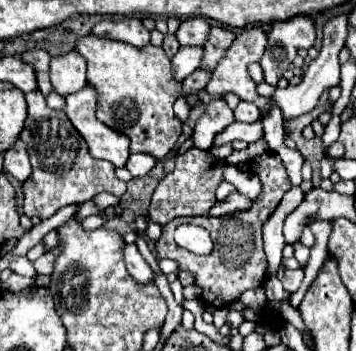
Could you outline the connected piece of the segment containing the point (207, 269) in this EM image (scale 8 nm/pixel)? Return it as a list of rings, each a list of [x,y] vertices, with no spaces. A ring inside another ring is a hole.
[[[266,152],[266,154],[258,156],[250,164],[250,168],[262,180],[262,194],[252,204],[250,210],[228,214],[228,216],[222,216],[222,218],[210,218],[210,216],[174,218],[172,222],[168,222],[168,226],[162,228],[162,236],[156,242],[156,250],[158,250],[160,258],[172,258],[180,264],[180,270],[192,272],[194,274],[194,284],[202,288],[200,302],[210,304],[214,308],[224,308],[226,304],[236,302],[244,290],[262,284],[264,272],[266,272],[266,266],[268,266],[266,256],[264,256],[264,248],[262,248],[262,226],[270,218],[270,214],[276,210],[276,206],[280,204],[284,192],[292,186],[290,178],[286,174],[286,166],[272,152]],[[182,222],[198,224],[198,226],[202,226],[210,232],[210,238],[214,242],[214,250],[208,256],[196,256],[188,250],[182,250],[174,242],[174,230]]]

